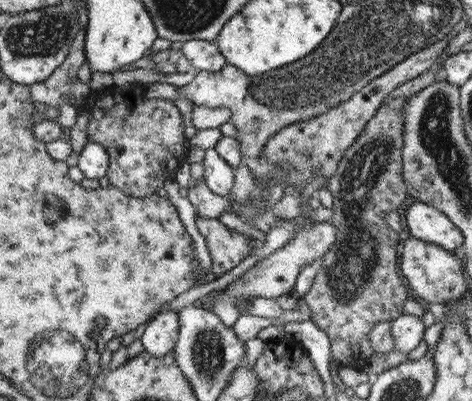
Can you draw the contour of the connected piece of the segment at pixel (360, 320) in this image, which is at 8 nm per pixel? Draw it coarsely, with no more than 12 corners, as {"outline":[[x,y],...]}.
{"outline":[[382,102],[326,181],[335,238],[300,301],[337,367],[408,289],[401,111]]}

